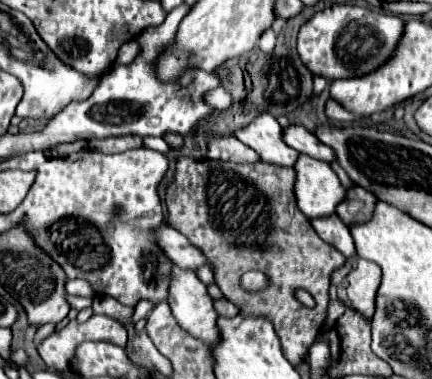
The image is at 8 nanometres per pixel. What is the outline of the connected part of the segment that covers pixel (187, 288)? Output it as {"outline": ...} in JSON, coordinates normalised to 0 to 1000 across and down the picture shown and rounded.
{"outline":[[[396,702],[396,718],[391,718],[387,739],[391,739],[387,802],[391,802],[396,828],[405,834],[410,855],[428,876],[438,876],[451,892],[470,897],[475,908],[493,908],[498,897],[507,897],[507,876],[502,876],[502,855],[498,855],[502,828],[498,828],[498,813],[488,807],[488,781],[479,776],[475,749],[442,712],[419,707],[419,702]]]}

